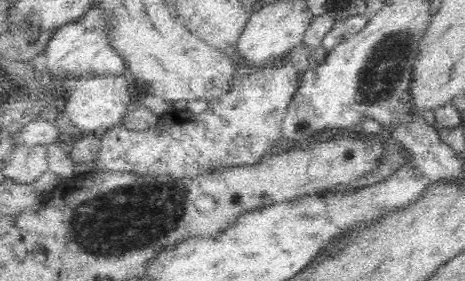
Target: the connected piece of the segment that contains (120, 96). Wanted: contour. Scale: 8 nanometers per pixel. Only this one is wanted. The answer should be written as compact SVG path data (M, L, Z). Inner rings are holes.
M103 73L76 79L66 98L64 113L85 134L99 134L112 126L120 125L129 107L129 80L127 75Z

